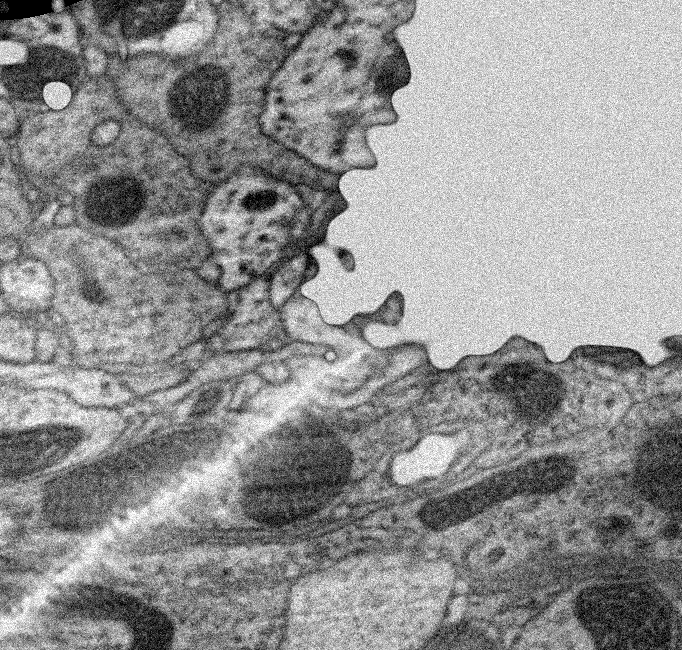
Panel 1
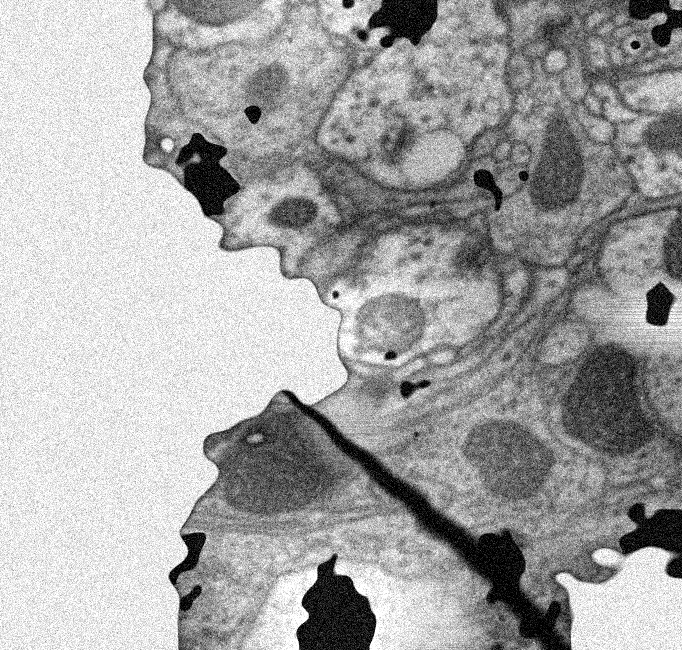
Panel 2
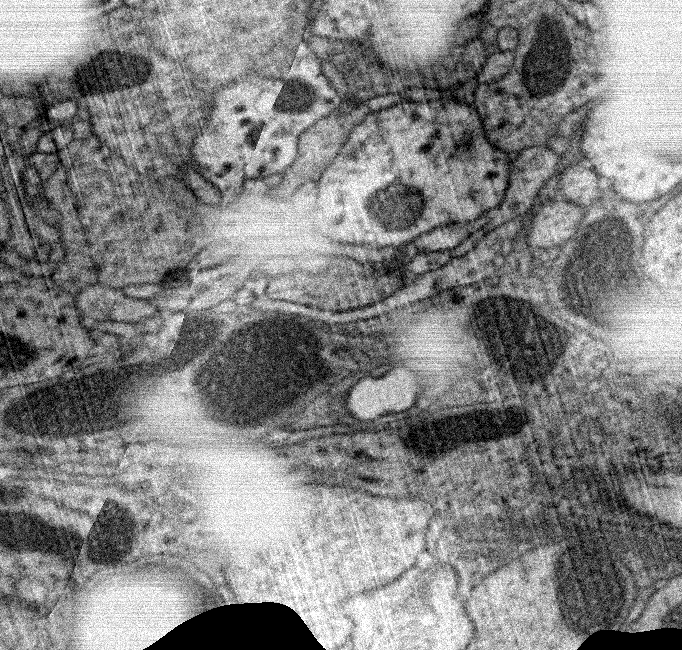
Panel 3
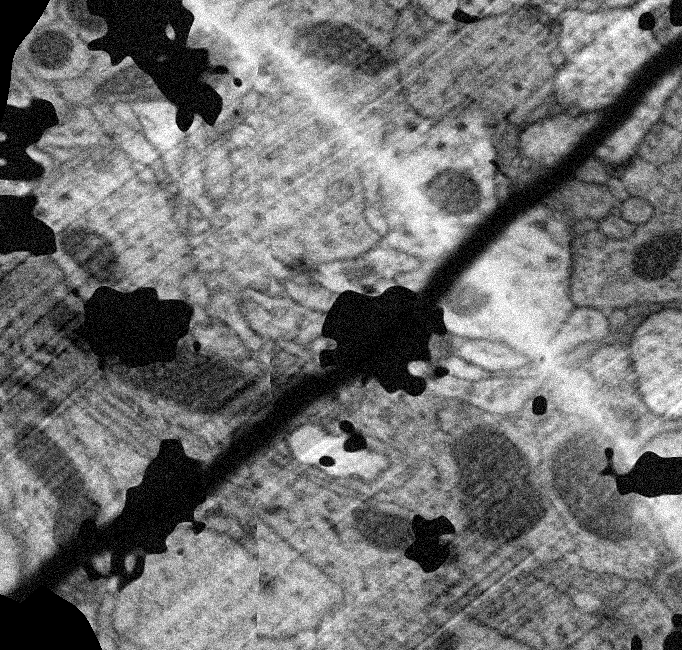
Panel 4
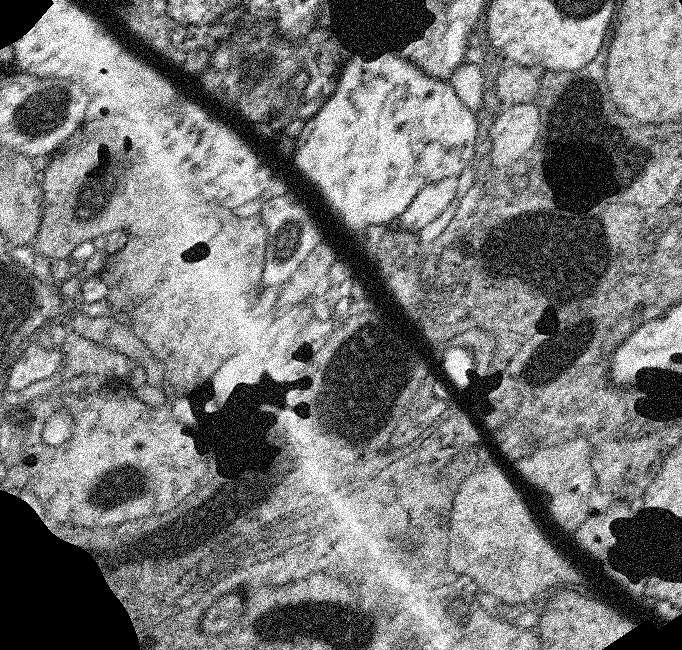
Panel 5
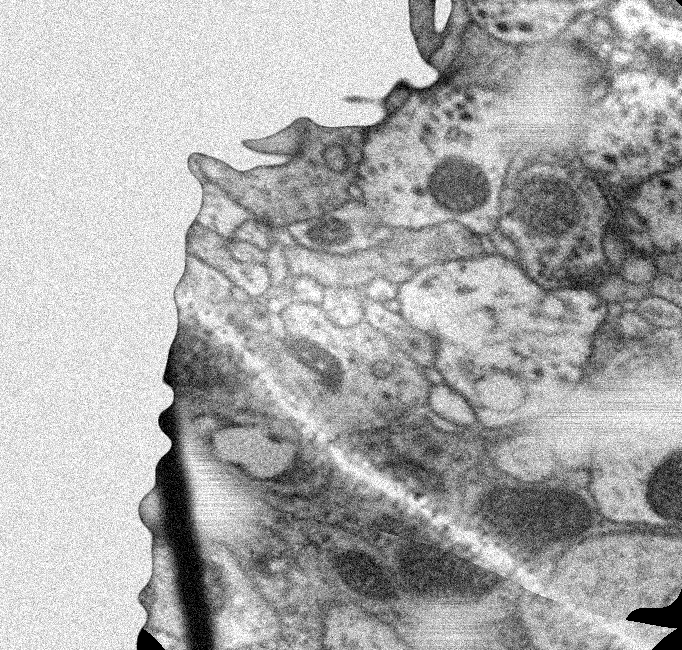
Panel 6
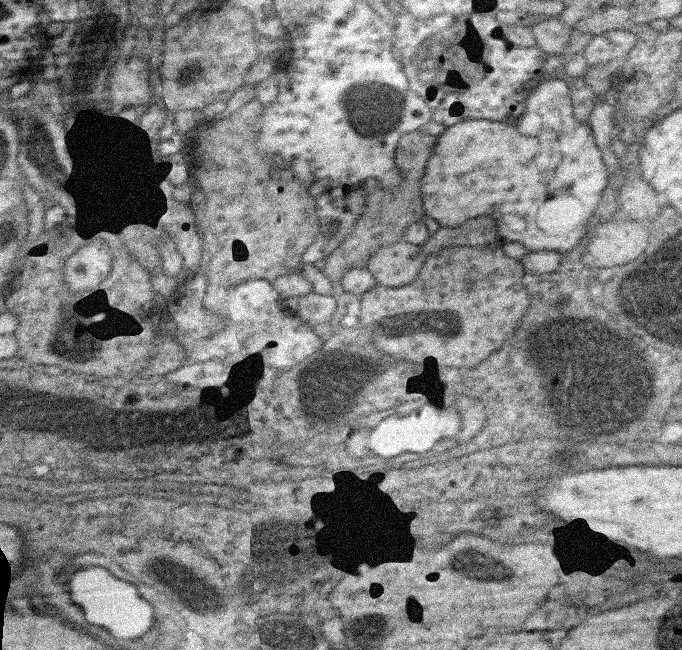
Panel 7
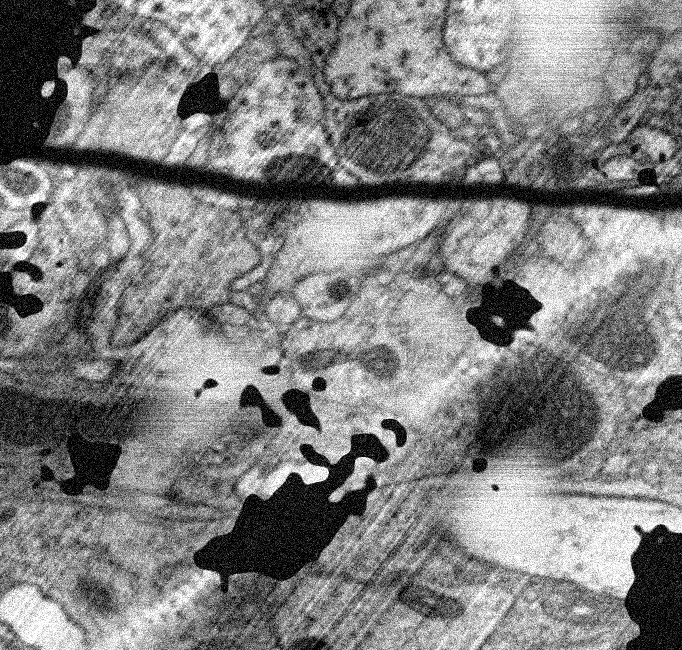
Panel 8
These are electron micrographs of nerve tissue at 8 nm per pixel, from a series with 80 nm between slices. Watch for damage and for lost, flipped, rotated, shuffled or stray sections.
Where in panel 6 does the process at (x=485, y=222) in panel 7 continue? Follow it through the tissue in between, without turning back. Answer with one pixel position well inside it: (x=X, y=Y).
(x=422, y=349)

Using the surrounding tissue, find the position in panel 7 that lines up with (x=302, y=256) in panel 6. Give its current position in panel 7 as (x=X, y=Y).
(x=334, y=267)

